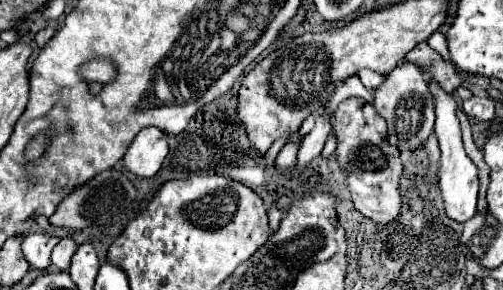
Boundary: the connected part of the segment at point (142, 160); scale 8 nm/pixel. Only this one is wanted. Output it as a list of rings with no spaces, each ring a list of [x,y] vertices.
[[[156,127],[142,129],[124,155],[124,165],[140,177],[154,177],[168,155],[168,141]]]

